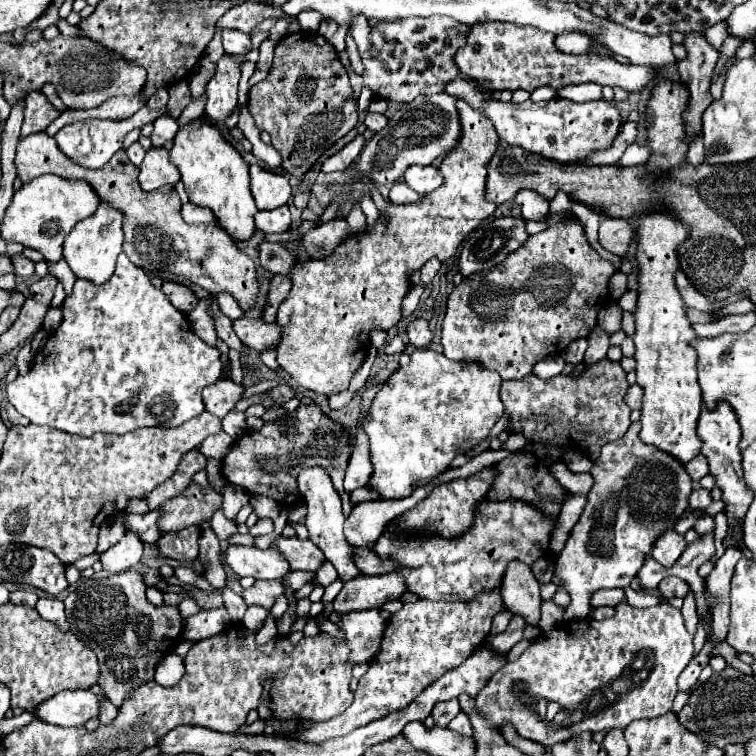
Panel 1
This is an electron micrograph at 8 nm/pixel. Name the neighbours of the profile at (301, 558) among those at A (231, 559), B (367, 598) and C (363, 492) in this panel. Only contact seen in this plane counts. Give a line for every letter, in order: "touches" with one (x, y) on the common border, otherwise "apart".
A: touches (283, 555)
B: apart
C: apart

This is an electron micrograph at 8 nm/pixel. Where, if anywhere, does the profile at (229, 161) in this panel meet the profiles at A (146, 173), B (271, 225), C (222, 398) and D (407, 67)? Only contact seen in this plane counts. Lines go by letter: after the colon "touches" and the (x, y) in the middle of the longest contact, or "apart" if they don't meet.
A: touches (174, 165)
B: touches (254, 221)
C: apart
D: apart

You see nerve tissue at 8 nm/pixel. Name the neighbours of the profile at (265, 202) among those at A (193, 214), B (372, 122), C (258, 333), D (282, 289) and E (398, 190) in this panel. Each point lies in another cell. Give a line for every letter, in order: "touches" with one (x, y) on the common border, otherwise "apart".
A: apart
B: apart
C: apart
D: apart
E: apart

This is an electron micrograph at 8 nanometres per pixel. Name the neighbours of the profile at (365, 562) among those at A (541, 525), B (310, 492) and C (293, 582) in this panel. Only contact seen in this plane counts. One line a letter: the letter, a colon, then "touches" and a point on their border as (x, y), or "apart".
A: touches (383, 559)
B: touches (354, 561)
C: apart

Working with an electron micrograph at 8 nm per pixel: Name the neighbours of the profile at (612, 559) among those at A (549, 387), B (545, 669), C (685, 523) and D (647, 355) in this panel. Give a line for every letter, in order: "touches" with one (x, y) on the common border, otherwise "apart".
A: touches (612, 441)
B: touches (576, 620)
C: touches (677, 521)
D: touches (656, 447)

